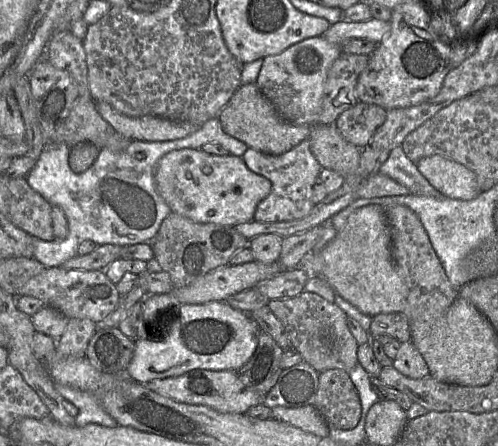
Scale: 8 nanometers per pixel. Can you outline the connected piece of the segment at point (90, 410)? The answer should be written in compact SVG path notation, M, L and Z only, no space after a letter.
M56 383L54 385L63 399L78 409L78 414L74 417L76 426L98 424L111 428L117 425L117 422L102 408L93 394L66 385Z

